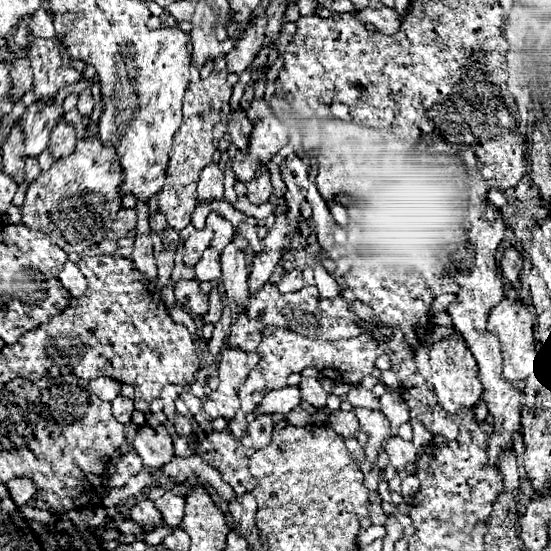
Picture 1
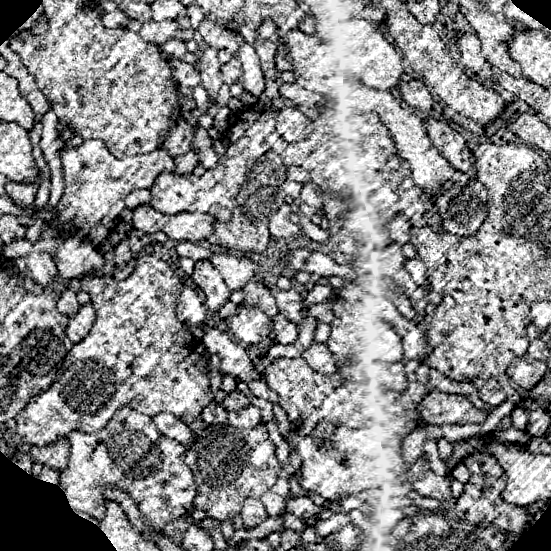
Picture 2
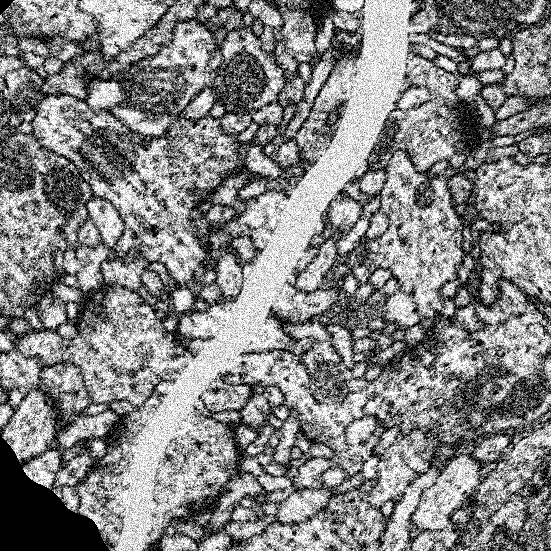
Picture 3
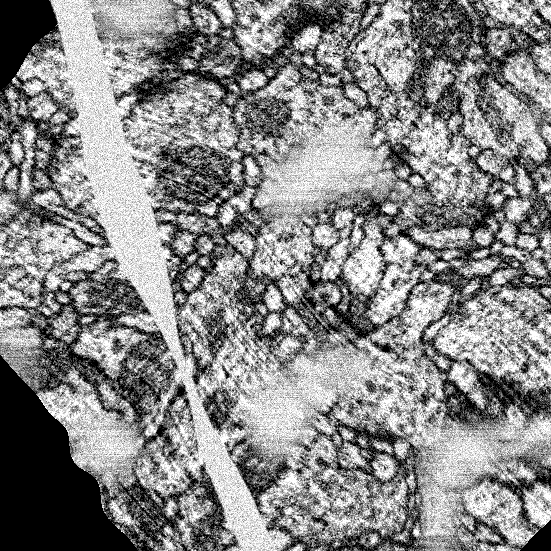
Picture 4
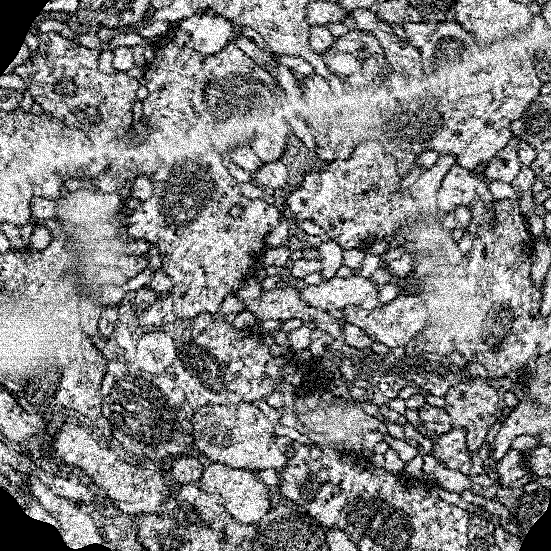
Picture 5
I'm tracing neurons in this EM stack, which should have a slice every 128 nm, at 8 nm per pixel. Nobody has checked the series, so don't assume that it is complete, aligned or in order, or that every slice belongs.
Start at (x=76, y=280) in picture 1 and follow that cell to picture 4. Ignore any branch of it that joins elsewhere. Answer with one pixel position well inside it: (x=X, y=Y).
(x=147, y=322)

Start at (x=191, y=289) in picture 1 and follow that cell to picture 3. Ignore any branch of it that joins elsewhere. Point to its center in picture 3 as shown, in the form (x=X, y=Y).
(x=229, y=277)

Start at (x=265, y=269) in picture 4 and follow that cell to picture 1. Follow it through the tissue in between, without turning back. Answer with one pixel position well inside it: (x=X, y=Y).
(x=199, y=241)

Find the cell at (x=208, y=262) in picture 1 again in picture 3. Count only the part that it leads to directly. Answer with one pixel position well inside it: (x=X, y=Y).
(x=311, y=279)

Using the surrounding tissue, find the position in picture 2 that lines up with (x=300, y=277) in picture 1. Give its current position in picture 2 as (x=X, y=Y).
(x=294, y=222)

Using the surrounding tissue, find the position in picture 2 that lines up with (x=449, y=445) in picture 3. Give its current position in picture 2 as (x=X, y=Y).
(x=372, y=104)

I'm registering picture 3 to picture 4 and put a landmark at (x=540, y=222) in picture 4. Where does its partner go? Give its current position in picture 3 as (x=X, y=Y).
(x=315, y=492)

